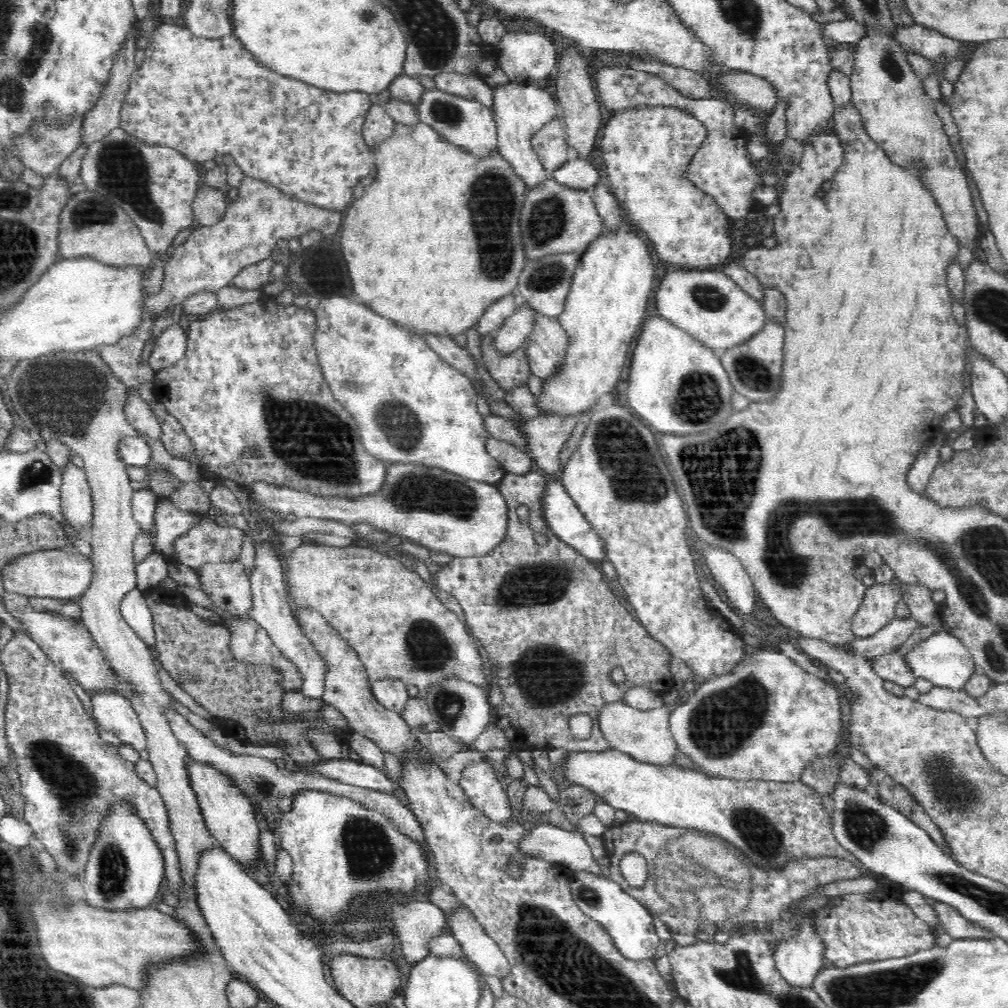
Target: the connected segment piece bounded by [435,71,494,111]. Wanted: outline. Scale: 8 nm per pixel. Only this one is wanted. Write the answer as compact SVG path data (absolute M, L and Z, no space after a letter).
M449 71L442 76L438 76L435 85L438 90L462 96L469 100L476 100L476 102L490 108L490 111L492 109L493 89L478 77L461 76L461 74L453 74L452 71Z

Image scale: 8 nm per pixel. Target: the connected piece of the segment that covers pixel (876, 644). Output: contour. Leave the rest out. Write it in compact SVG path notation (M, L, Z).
M911 615L908 618L894 617L872 636L866 638L855 636L850 642L851 652L872 660L886 653L894 653L903 642L906 642L918 625L917 620L914 620Z

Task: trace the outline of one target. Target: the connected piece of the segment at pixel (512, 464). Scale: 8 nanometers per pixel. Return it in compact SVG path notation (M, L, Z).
M490 438L486 449L488 449L488 454L496 458L508 473L524 474L532 468L532 458L527 458L523 450L504 440Z

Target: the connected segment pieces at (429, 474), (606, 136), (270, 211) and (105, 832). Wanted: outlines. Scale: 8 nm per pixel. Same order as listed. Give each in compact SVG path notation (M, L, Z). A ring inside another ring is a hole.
M396 462L387 467L384 477L380 490L358 498L317 497L262 482L244 488L258 504L277 514L340 520L350 525L370 522L380 530L406 536L418 545L453 557L484 556L506 538L509 510L497 485L470 481L466 477L424 463Z
M650 106L650 107L634 107L628 108L626 111L622 111L622 114L616 114L604 128L602 132L602 158L604 158L604 164L606 164L606 176L608 182L610 182L610 192L614 194L618 203L622 204L626 216L630 218L632 226L636 226L650 242L654 242L652 246L656 248L660 260L664 264L670 264L674 268L698 268L698 270L708 270L713 269L714 266L718 264L724 265L728 256L730 256L730 251L732 250L732 238L728 236L728 229L726 229L731 221L727 217L723 207L719 205L718 201L715 198L712 198L711 195L706 194L703 190L696 188L696 185L691 184L686 180L685 168L688 167L688 164L692 162L694 154L700 148L700 145L703 144L703 140L707 137L707 127L704 126L703 122L696 120L689 112L682 111L678 107L666 107L666 106Z
M245 176L241 180L240 186L238 187L238 192L240 193L240 198L238 198L238 200L236 200L236 202L232 204L232 210L234 210L234 206L236 206L238 210L248 210L248 220L220 220L220 222L216 222L216 224L212 224L210 226L196 225L192 228L191 234L183 243L183 245L178 245L177 247L173 247L170 250L169 259L164 267L164 278L162 287L160 288L160 291L155 295L149 295L145 301L145 306L148 308L148 311L150 311L152 314L152 319L158 320L158 318L166 316L166 314L168 314L170 310L173 310L177 304L184 303L190 296L192 296L192 294L196 294L196 292L204 292L204 290L207 290L208 292L216 292L217 290L220 290L221 288L230 285L236 274L238 274L244 267L255 265L257 262L263 261L264 259L268 259L268 256L270 256L270 252L272 252L272 250L274 250L274 247L277 246L276 242L278 242L280 238L289 241L291 238L301 237L303 234L306 234L311 230L317 230L318 232L321 232L321 236L323 236L324 238L329 238L332 236L336 236L338 228L341 228L341 222L344 217L344 214L342 214L342 212L336 210L328 210L320 206L314 206L310 202L295 197L288 198L288 196L294 195L288 195L284 193L284 191L282 191L280 187L276 188L276 186L272 186L271 183L264 182L263 179Z
M122 801L115 803L109 816L101 820L98 840L89 851L88 864L84 868L82 884L87 902L111 910L146 908L160 892L165 874L163 852L158 849L154 835L134 813L132 805Z

